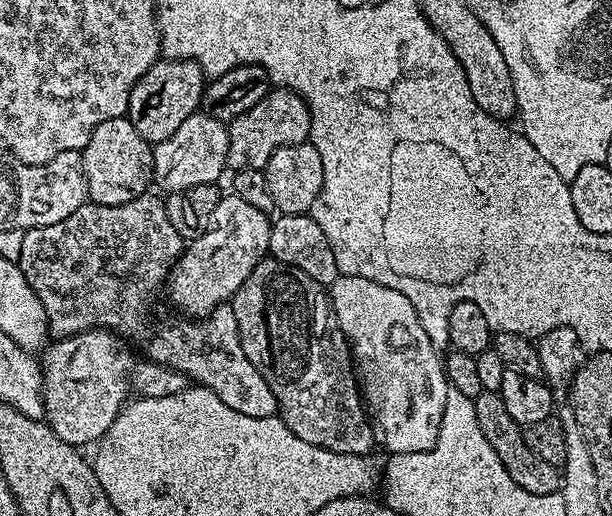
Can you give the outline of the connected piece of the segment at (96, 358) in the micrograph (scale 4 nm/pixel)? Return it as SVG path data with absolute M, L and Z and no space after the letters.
M91 329L85 333L76 333L73 337L53 340L43 350L44 417L58 439L77 447L91 446L99 442L114 423L130 397L130 363L128 367L128 349L124 341L123 336L113 333L111 329Z

